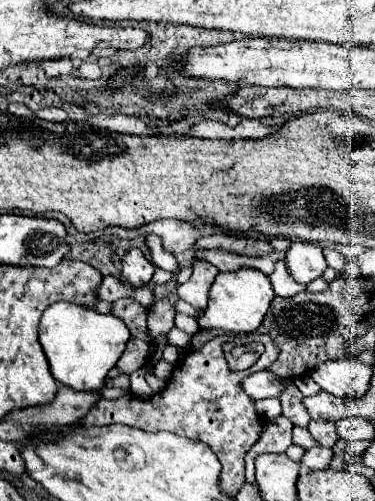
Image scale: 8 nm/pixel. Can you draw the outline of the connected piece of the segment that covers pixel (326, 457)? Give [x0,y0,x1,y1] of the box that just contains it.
[300,447,334,471]

